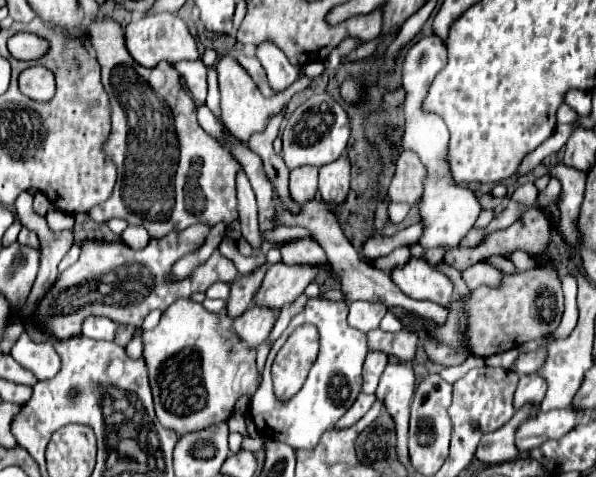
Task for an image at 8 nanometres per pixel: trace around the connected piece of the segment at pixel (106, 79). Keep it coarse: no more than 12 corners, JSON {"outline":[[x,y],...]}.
{"outline":[[91,22],[119,172],[89,212],[151,238],[237,220],[241,164],[175,66]]}

